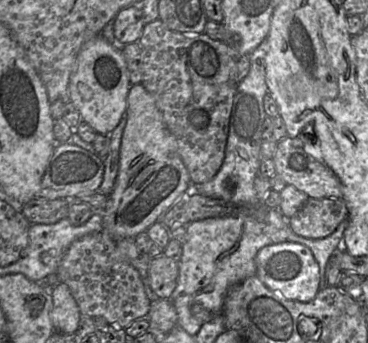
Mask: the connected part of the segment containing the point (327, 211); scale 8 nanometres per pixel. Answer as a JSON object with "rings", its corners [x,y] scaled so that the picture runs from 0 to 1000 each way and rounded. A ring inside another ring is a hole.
{"rings":[[[842,577],[785,636],[791,671],[826,694],[867,697],[899,685],[943,641],[946,609],[929,577]]]}

